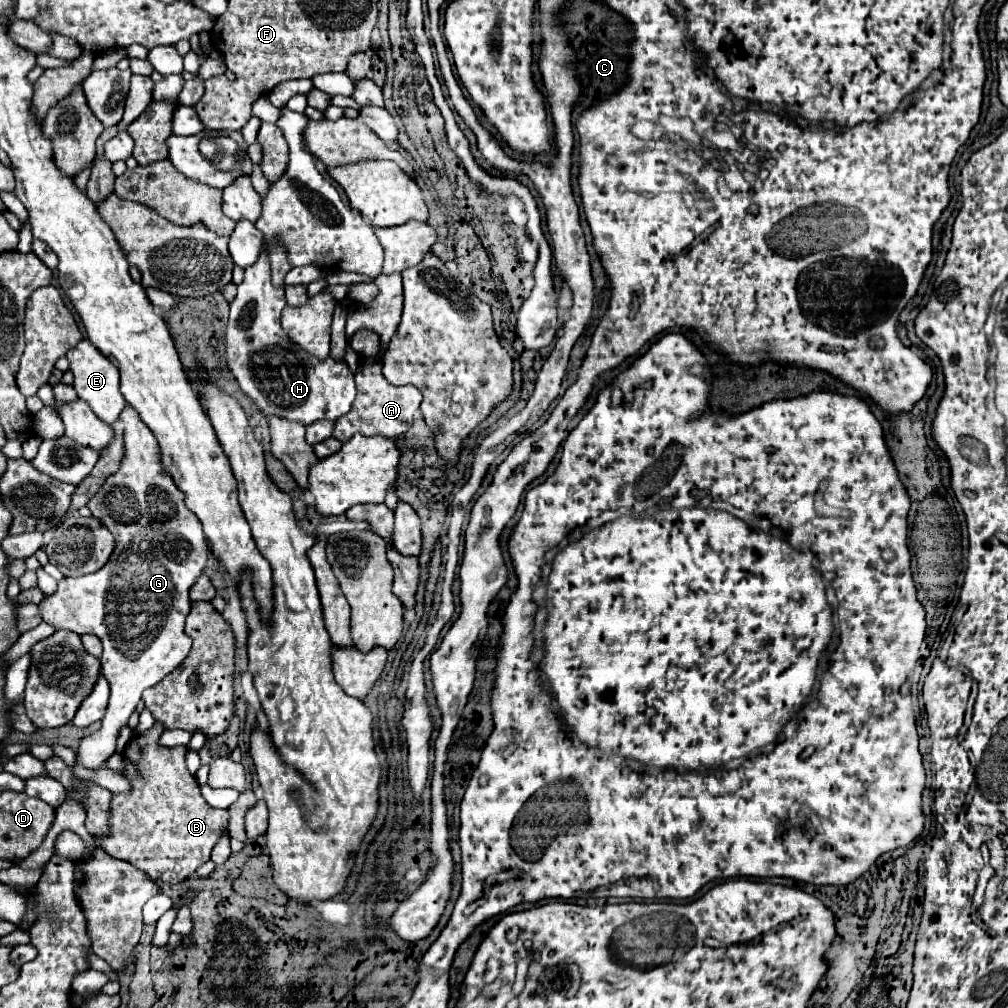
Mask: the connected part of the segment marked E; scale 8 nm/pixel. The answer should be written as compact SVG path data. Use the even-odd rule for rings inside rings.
M86 338L78 342L74 348L70 348L66 358L70 360L70 370L74 374L74 388L78 398L84 400L98 414L100 420L104 420L106 424L114 424L122 408L126 406L124 396L118 390L118 368L110 360L106 360L106 356L102 356L102 352L98 352L94 344L90 344L90 340Z

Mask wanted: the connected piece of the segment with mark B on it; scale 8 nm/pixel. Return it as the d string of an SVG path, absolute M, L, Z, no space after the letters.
M154 722L152 728L138 734L134 740L130 740L130 744L124 750L124 758L122 758L124 764L130 768L124 768L122 776L132 784L132 790L124 794L112 794L110 808L108 808L110 830L106 836L92 836L92 840L96 846L104 848L110 856L134 864L136 868L148 872L154 880L176 884L176 882L190 878L194 870L204 860L210 858L212 846L216 844L220 832L228 826L228 812L206 804L206 800L200 794L200 786L196 778L186 768L186 762L184 762L186 748L184 746L174 746L174 748L160 746L160 736L164 732L166 728Z

